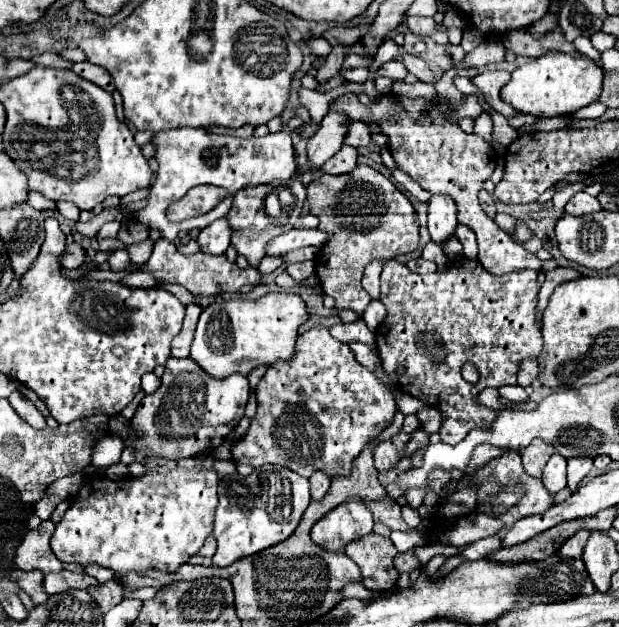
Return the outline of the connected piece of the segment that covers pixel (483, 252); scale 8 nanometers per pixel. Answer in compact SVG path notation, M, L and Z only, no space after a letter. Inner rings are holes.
M344 93L330 101L330 111L346 115L348 121L376 123L382 133L388 137L388 149L396 161L396 167L408 173L422 189L430 193L450 195L457 205L457 220L460 225L470 227L478 237L478 261L492 275L504 275L520 269L542 271L542 261L516 245L506 231L502 231L492 217L488 217L478 201L478 191L484 181L492 177L496 165L492 165L494 149L478 135L468 135L460 129L456 119L476 119L482 113L480 101L476 95L466 95L450 111L440 109L440 101L424 97L400 97L400 95L380 95L376 101L364 105L356 93Z

